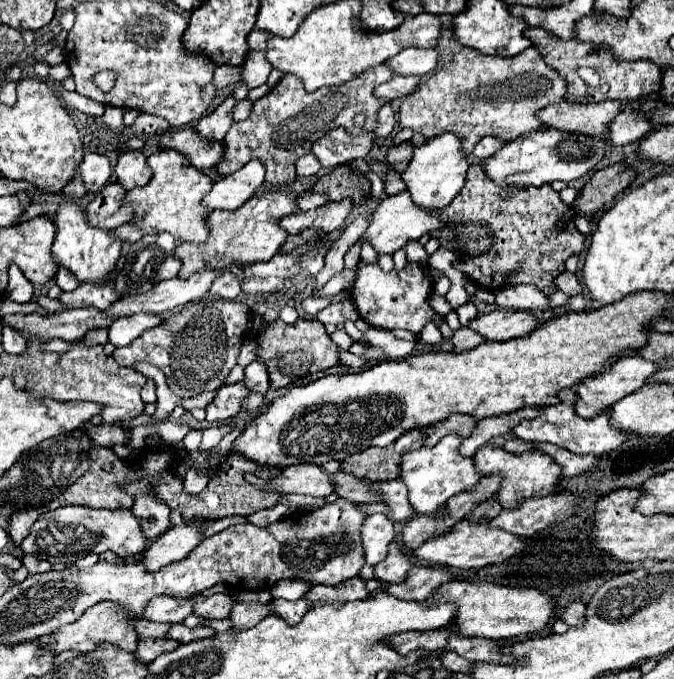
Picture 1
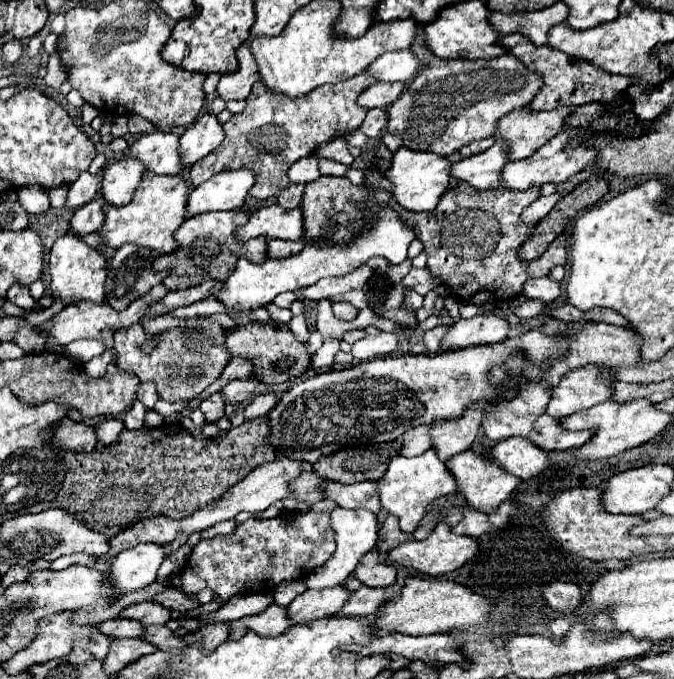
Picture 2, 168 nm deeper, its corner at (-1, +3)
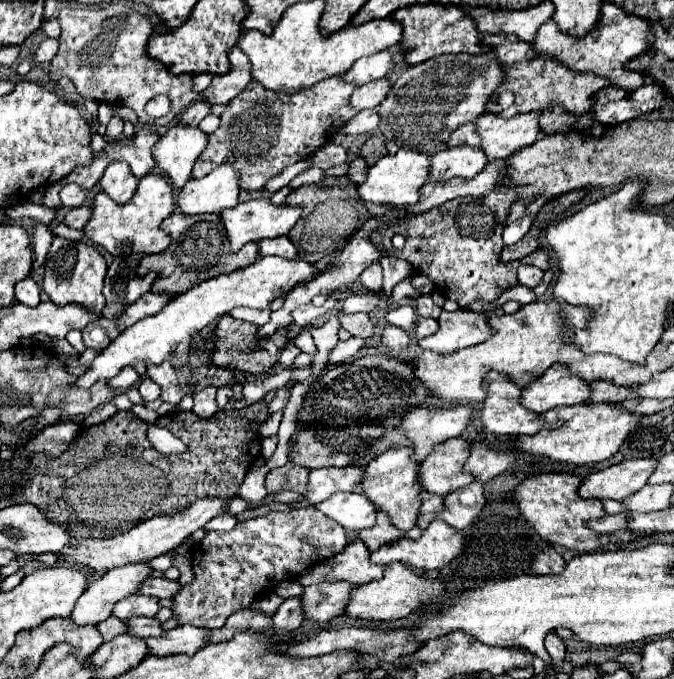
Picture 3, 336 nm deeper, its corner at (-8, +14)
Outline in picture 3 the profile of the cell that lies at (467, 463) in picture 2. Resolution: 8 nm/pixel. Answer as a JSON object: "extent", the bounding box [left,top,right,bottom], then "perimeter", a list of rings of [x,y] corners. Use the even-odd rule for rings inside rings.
{"extent":[421,438,475,496],"perimeter":[[[451,438],[445,444],[441,444],[441,448],[433,448],[433,456],[427,456],[421,462],[421,486],[427,492],[447,496],[455,488],[471,484],[475,478],[463,472],[469,452],[471,444],[463,438]]]}

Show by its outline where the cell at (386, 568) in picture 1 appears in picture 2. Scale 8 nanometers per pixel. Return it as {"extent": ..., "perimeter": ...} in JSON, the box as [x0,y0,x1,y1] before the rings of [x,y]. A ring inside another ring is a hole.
{"extent":[354,551,396,587],"perimeter":[[[368,551],[354,569],[356,579],[366,587],[390,587],[396,583],[396,569],[388,565],[378,551]]]}

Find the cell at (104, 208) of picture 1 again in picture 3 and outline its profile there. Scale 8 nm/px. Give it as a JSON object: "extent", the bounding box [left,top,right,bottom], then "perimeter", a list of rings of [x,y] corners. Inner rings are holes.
{"extent":[63,206,91,230],"perimeter":[[[79,206],[79,208],[69,210],[69,212],[65,214],[65,220],[63,220],[63,222],[65,222],[69,228],[81,230],[81,228],[89,222],[89,218],[91,218],[91,206]]]}

